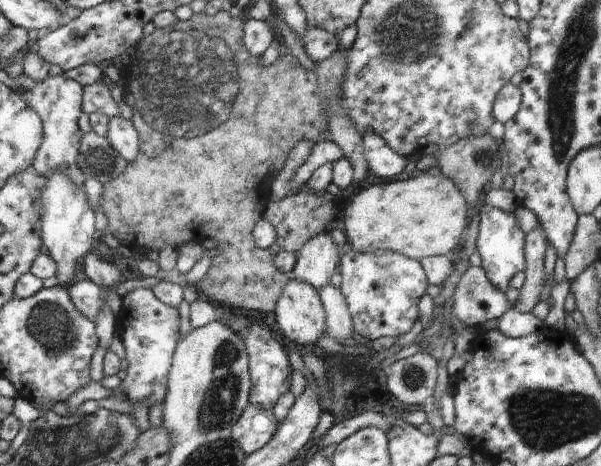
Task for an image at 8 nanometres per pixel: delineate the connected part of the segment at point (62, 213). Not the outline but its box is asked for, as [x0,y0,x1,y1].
[40,171,98,288]

